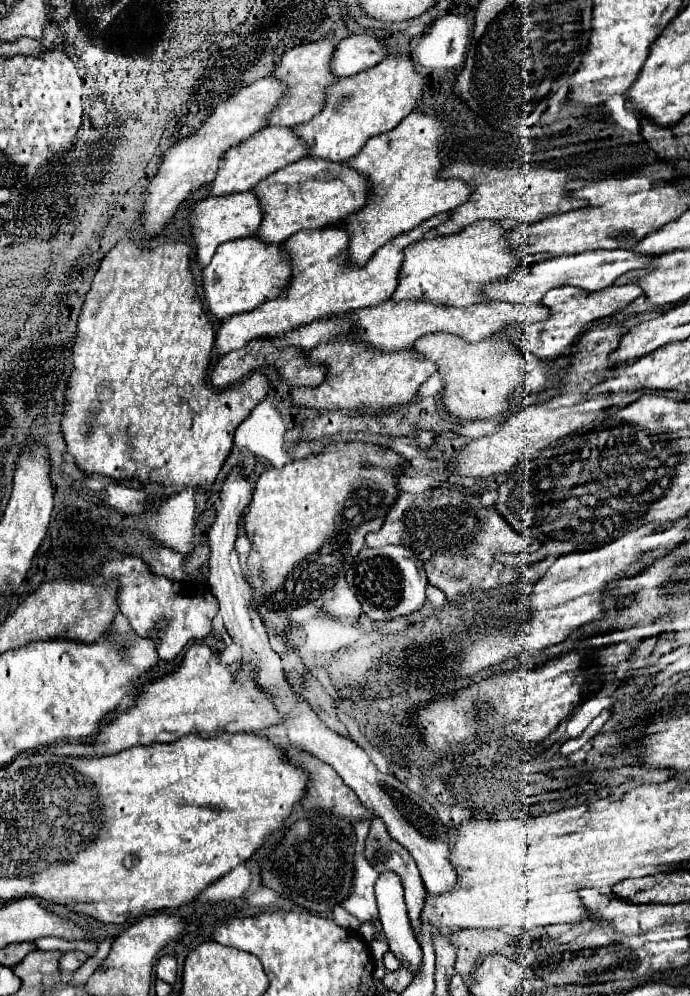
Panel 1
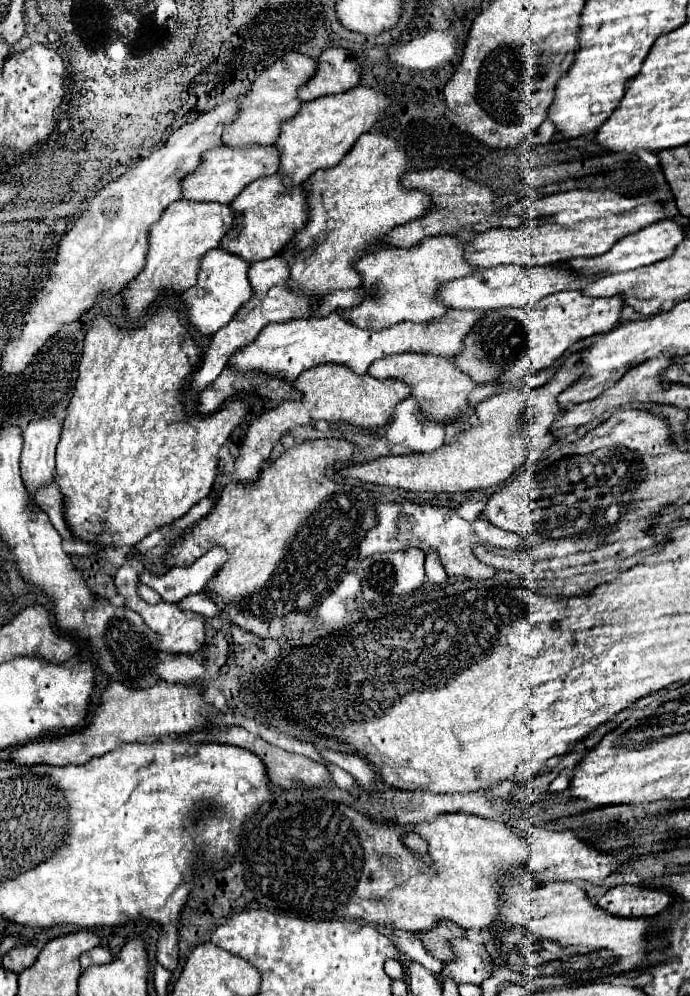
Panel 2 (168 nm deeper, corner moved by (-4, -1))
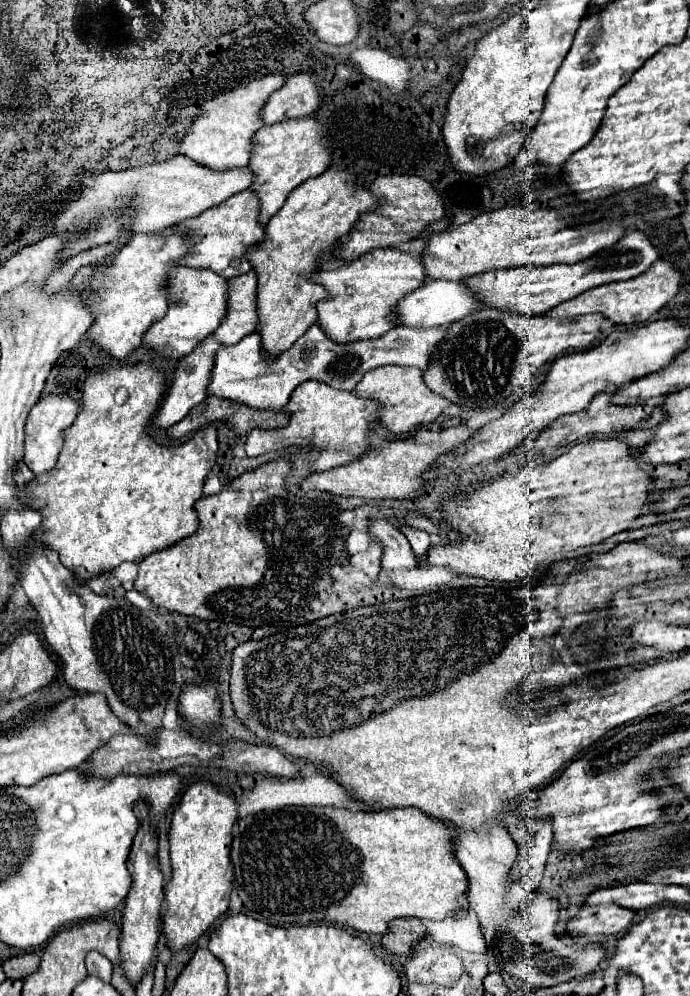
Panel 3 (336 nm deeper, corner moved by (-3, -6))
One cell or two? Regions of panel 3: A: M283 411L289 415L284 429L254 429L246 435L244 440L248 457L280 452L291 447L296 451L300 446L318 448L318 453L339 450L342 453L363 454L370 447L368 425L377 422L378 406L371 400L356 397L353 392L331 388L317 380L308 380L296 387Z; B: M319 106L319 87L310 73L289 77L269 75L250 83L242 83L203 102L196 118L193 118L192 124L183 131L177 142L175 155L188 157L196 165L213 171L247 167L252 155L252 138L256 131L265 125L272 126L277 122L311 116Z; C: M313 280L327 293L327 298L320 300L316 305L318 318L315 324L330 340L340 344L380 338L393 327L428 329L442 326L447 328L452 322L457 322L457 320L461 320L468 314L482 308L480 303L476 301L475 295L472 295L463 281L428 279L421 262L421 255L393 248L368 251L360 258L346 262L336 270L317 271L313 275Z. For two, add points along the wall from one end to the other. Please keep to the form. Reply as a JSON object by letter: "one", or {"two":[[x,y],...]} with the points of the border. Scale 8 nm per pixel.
{"A":"one","B":{"two":[[286,77],[283,84],[275,89],[260,107],[260,120],[265,124]]},"C":{"two":[[428,281],[406,293],[398,301],[393,308],[391,317],[391,322],[394,326]]}}

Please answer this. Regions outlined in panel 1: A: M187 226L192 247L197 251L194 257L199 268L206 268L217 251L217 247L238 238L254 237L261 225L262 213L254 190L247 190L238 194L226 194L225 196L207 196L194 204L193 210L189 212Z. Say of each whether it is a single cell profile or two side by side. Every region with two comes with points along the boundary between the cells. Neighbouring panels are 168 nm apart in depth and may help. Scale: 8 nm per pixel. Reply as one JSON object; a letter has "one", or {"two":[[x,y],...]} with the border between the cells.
{"A":"one"}

